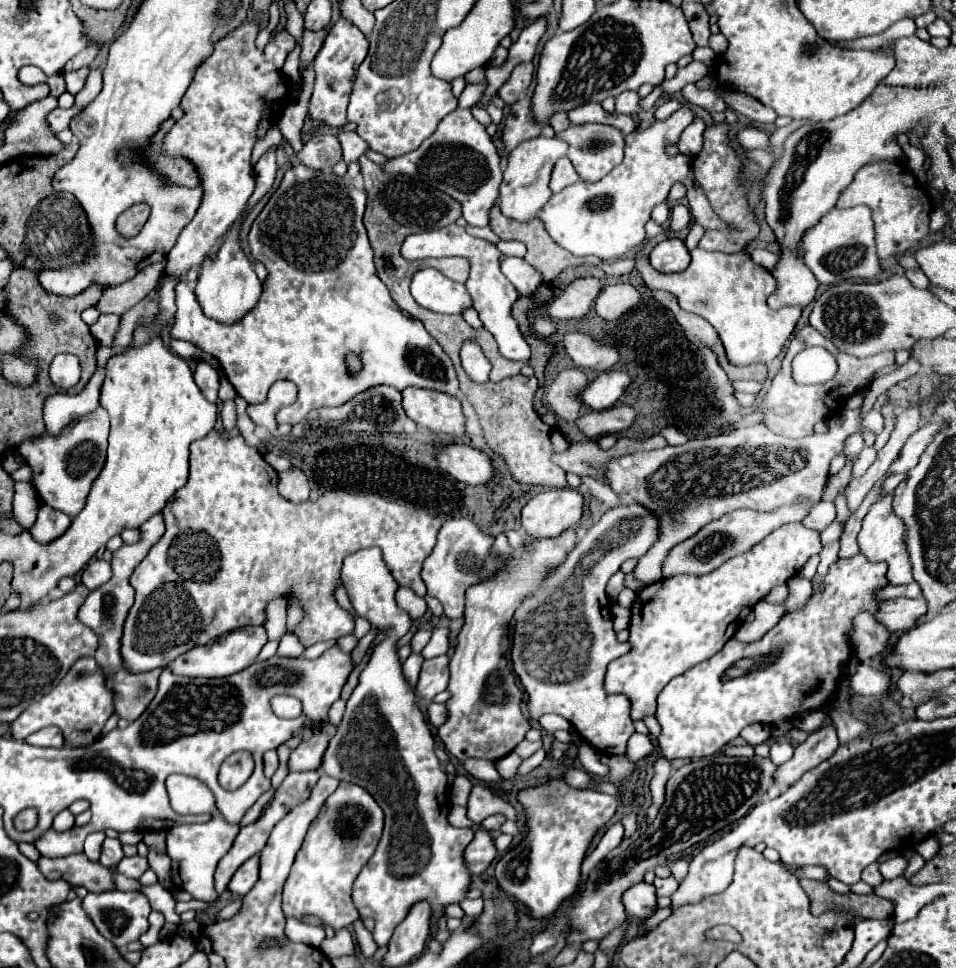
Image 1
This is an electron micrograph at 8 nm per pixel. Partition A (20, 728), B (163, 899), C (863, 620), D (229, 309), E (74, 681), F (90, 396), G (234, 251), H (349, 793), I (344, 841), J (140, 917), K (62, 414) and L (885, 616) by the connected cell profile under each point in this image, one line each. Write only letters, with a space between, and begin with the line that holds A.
A E
B
C
D G
F K
H I
J
L

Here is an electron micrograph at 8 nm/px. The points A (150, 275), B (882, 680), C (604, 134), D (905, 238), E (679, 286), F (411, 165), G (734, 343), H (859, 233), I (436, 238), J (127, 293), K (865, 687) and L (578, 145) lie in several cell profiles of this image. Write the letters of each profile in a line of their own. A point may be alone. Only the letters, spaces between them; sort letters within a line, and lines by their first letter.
A J
B K
C L
D
E G
F
H
I

